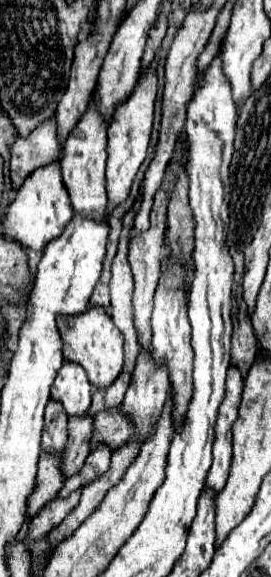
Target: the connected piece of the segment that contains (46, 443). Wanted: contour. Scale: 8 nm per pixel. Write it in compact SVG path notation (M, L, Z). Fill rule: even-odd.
M51 401L45 407L41 451L59 453L59 451L63 451L65 441L67 441L67 417L63 415L63 409L59 407L59 403Z

